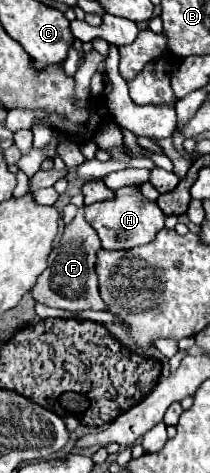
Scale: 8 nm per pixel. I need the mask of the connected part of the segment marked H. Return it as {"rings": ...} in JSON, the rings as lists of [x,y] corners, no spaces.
{"rings":[[[128,186],[128,188],[120,188],[116,190],[116,198],[114,200],[106,200],[106,202],[96,202],[84,208],[84,218],[86,222],[96,230],[102,248],[108,250],[120,250],[120,248],[134,248],[140,244],[148,244],[154,240],[154,236],[164,228],[164,212],[158,208],[156,202],[146,200],[136,186]]]}

